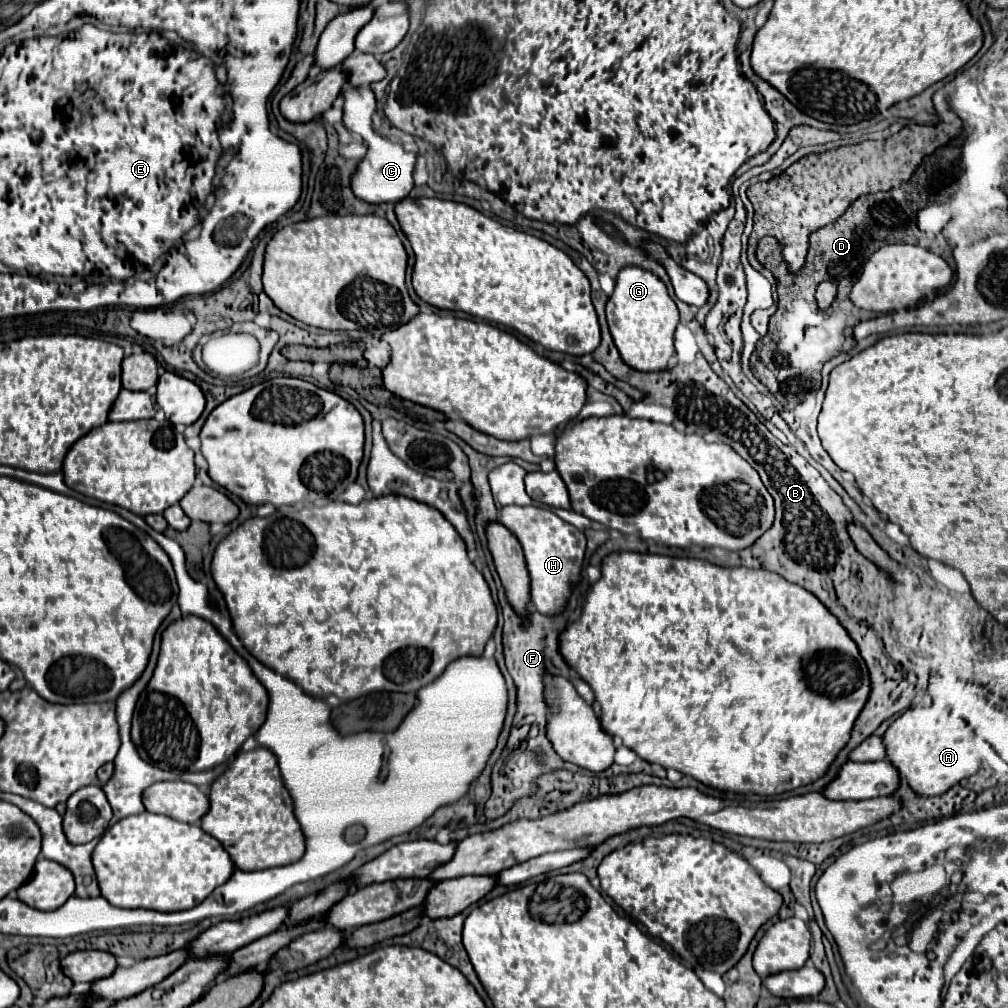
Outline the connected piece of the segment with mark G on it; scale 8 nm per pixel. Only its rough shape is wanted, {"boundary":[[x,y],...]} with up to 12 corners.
{"boundary":[[625,266],[607,300],[623,362],[663,370],[679,312],[649,270]]}

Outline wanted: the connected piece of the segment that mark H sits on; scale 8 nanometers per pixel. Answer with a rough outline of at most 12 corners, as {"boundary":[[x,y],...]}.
{"boundary":[[505,506],[539,614],[565,612],[585,534],[547,508]]}

